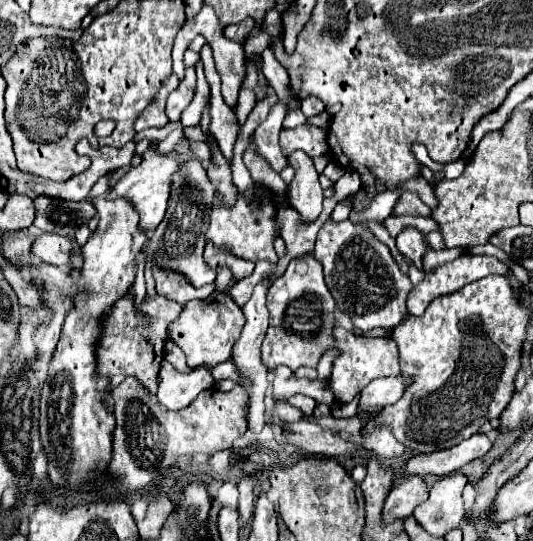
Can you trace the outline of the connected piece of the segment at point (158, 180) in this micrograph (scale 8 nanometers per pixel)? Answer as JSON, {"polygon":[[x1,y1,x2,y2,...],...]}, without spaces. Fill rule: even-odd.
{"polygon":[[149,148,143,156,143,162,137,168,131,168,121,180,117,180,117,184,111,188,111,192,105,196,107,200,115,200,115,198,125,198,127,202,131,202,139,214,139,230,155,230,159,226,159,222,165,216,167,210,167,200,169,200,169,192,171,192,171,176,179,170,179,160,171,158,171,156,161,156,157,152,157,148]]}

